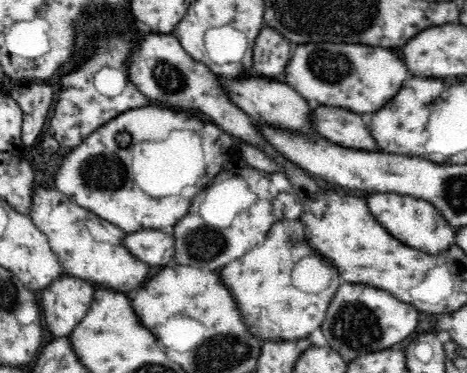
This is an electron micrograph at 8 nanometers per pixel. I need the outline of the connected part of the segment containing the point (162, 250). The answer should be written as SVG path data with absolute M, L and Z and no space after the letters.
M141 230L127 234L125 246L133 256L151 266L167 264L175 256L175 239L164 230Z

